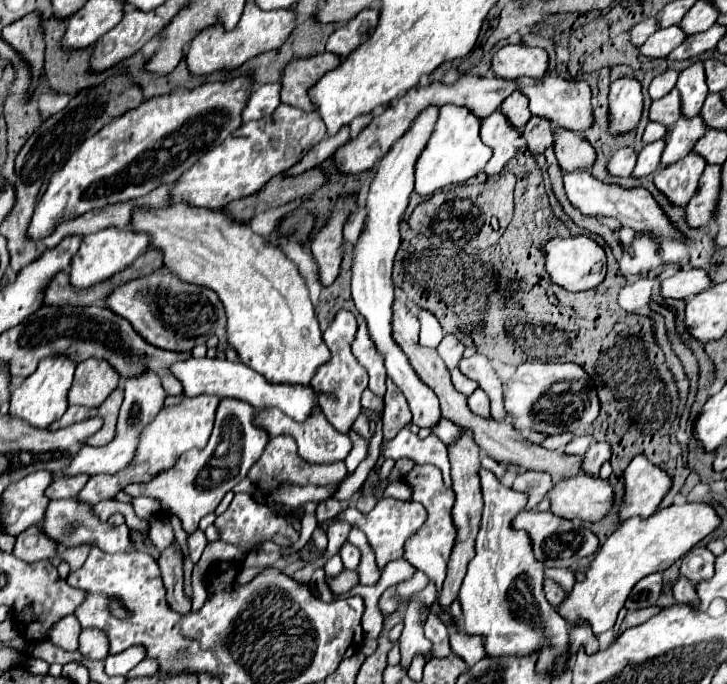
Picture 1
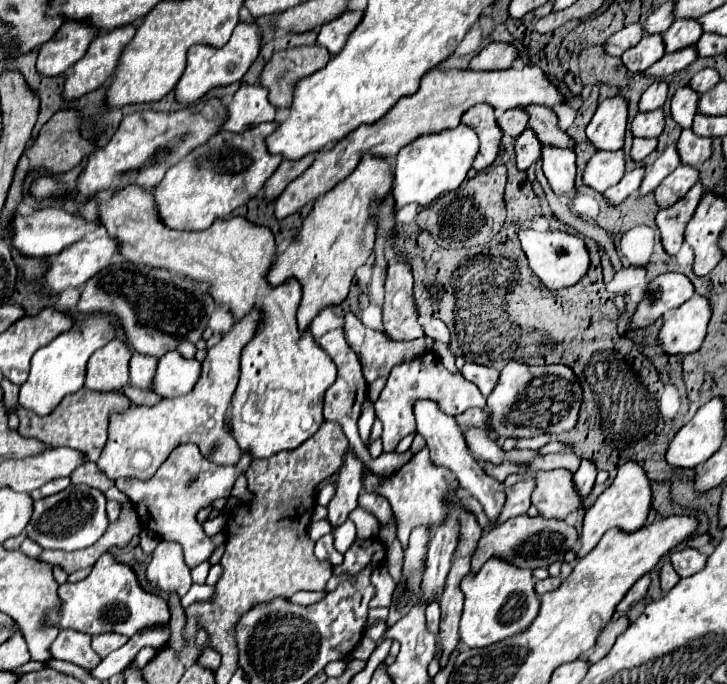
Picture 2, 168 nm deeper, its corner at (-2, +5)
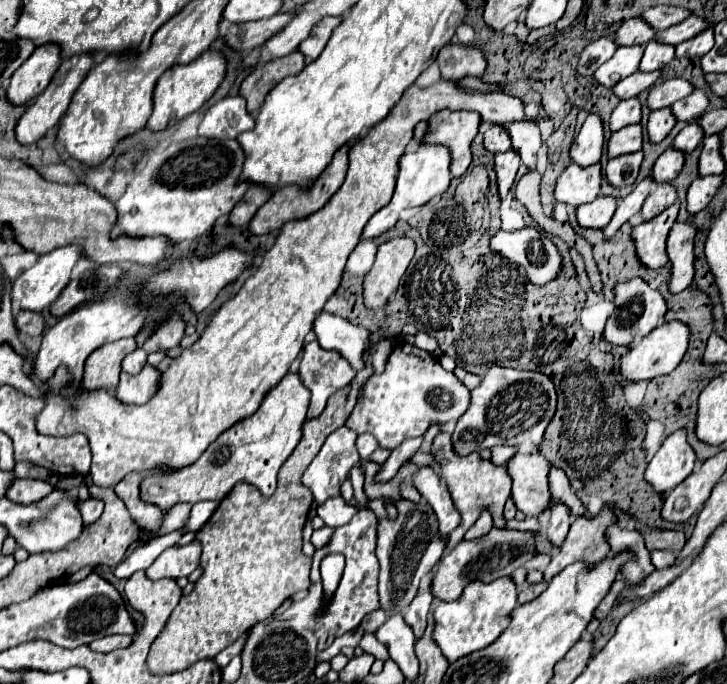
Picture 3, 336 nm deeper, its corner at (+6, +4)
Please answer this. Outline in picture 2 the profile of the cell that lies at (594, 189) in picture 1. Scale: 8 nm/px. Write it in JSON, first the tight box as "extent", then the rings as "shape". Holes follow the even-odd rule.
{"extent":[542,146,576,198],"shape":[[[542,146],[542,168],[556,196],[572,198],[576,194],[576,154],[574,150],[562,150]]]}

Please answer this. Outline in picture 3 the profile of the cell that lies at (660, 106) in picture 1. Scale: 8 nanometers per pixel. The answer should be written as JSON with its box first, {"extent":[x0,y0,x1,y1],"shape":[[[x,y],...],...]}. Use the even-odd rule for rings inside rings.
{"extent":[606,125,642,159],"shape":[[[630,125],[610,137],[610,141],[606,145],[606,155],[608,155],[608,159],[614,159],[618,155],[636,153],[640,149],[642,149],[642,127]]]}

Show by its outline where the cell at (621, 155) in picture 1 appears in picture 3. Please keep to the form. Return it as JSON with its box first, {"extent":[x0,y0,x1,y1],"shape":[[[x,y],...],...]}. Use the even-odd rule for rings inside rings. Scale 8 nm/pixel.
{"extent":[554,163,602,207],"shape":[[[570,163],[556,181],[554,199],[558,203],[580,207],[596,199],[596,195],[600,193],[600,181],[602,181],[600,163],[588,169],[580,169],[578,165]]]}

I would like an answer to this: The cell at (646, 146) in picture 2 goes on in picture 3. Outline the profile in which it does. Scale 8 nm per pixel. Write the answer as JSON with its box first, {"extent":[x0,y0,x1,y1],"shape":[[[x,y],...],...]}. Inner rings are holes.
{"extent":[606,151,642,189],"shape":[[[642,151],[608,161],[608,165],[606,165],[608,183],[612,187],[618,187],[618,189],[632,185],[636,181],[636,177],[638,177],[640,163],[642,163]]]}

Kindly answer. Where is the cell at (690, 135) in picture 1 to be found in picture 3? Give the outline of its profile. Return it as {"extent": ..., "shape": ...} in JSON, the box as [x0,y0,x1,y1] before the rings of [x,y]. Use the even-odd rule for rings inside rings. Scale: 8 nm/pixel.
{"extent":[604,177,656,241],"shape":[[[646,177],[644,181],[640,181],[640,183],[634,187],[634,191],[632,191],[628,197],[624,197],[624,199],[618,203],[612,221],[610,221],[610,223],[606,225],[606,229],[604,229],[604,239],[606,239],[606,241],[612,239],[612,237],[616,235],[616,231],[618,231],[624,223],[628,223],[628,219],[630,219],[632,215],[636,215],[636,213],[642,209],[644,199],[646,199],[648,193],[654,189],[654,185],[656,185],[656,183],[652,181],[652,177]]]}

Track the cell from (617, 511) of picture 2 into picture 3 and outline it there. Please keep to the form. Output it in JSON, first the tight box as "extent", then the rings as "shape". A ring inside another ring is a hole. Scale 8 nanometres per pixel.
{"extent":[544,507,616,581],"shape":[[[608,507],[600,509],[600,513],[592,519],[574,519],[566,541],[562,543],[558,553],[552,555],[552,561],[544,571],[544,581],[550,581],[564,567],[576,561],[582,561],[588,567],[594,567],[604,561],[610,553],[608,543],[604,541],[604,529],[608,529],[610,525],[616,525],[616,517]]]}

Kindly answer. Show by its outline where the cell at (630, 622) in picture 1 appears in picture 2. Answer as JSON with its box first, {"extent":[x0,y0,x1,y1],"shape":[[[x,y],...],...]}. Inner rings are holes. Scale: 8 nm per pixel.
{"extent":[588,616,630,662],"shape":[[[620,616],[618,620],[612,620],[612,622],[608,622],[606,624],[606,628],[602,630],[602,636],[600,636],[600,642],[596,642],[596,646],[594,646],[594,650],[592,650],[592,654],[588,656],[588,660],[590,662],[596,662],[596,660],[600,660],[612,646],[614,646],[614,642],[616,642],[616,638],[628,628],[628,624],[630,624],[630,618],[628,616]]]}

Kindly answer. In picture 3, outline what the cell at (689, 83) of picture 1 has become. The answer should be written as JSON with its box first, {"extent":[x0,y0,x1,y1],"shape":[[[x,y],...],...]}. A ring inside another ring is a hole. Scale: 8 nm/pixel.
{"extent":[646,109,676,143],"shape":[[[658,109],[656,113],[650,113],[648,125],[646,125],[646,137],[650,143],[660,143],[666,139],[670,129],[676,125],[676,119],[672,117],[670,109]]]}

